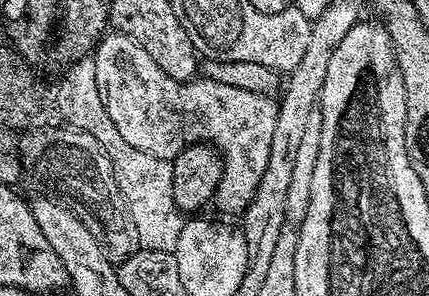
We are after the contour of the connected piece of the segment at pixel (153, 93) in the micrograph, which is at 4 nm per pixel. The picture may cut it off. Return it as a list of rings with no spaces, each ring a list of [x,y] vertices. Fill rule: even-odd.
[[[118,32],[104,33],[99,45],[93,51],[95,60],[95,79],[97,92],[101,92],[101,104],[109,112],[109,120],[117,124],[125,144],[133,144],[141,152],[149,152],[154,158],[175,158],[182,150],[196,144],[210,144],[219,151],[223,159],[223,171],[215,189],[214,205],[219,205],[227,214],[242,215],[247,205],[253,200],[255,189],[265,176],[269,164],[269,144],[273,144],[273,124],[277,124],[279,103],[270,94],[245,92],[245,88],[233,88],[233,84],[221,84],[212,78],[196,77],[189,82],[173,80],[129,36]]]

